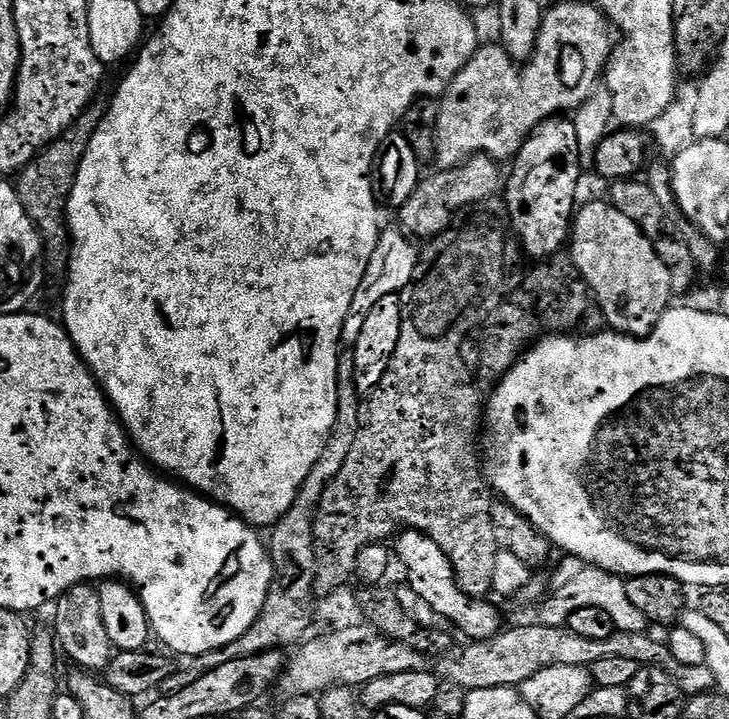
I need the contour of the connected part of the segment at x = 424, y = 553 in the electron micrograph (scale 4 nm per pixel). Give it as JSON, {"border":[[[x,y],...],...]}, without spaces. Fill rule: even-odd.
{"border":[[[404,530],[395,537],[395,555],[408,567],[408,584],[412,592],[432,612],[437,612],[444,620],[453,624],[451,627],[457,633],[468,636],[469,641],[491,640],[502,631],[500,624],[500,612],[489,601],[484,598],[473,598],[467,596],[460,588],[460,580],[457,577],[455,568],[452,567],[450,558],[423,532],[415,530]]]}

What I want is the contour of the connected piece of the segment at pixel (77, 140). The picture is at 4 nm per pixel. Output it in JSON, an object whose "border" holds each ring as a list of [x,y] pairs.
{"border":[[[89,106],[60,137],[47,148],[41,148],[30,163],[21,168],[14,180],[14,187],[22,206],[34,226],[40,232],[41,241],[49,253],[56,252],[60,243],[69,239],[68,235],[68,199],[78,174],[78,166],[86,154],[86,146],[90,138],[94,138],[94,130],[98,130],[100,120],[104,116],[103,107]]]}

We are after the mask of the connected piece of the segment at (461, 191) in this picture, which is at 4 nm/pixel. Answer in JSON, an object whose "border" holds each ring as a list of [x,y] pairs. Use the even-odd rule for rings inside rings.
{"border":[[[486,155],[472,156],[462,161],[450,170],[433,171],[433,176],[425,175],[420,184],[406,198],[406,202],[399,208],[399,227],[409,237],[420,242],[427,242],[445,232],[452,223],[456,213],[472,204],[482,204],[493,199],[492,195],[499,193],[502,188],[501,165],[492,157]],[[417,236],[417,237],[416,237]],[[420,239],[420,240],[419,240]]]}

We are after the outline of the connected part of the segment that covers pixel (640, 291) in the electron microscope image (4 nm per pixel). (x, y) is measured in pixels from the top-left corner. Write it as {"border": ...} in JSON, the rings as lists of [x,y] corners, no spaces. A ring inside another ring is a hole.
{"border":[[[592,200],[583,208],[584,205],[575,213],[570,229],[572,262],[580,271],[581,281],[588,285],[589,293],[603,312],[607,327],[625,336],[643,338],[673,303],[670,270],[656,252],[655,244],[651,244],[646,234],[638,230],[638,226],[634,226],[634,222],[630,222],[630,218],[626,218],[626,214],[622,214],[622,210],[618,210],[611,202],[604,201],[603,204],[600,200]]]}

